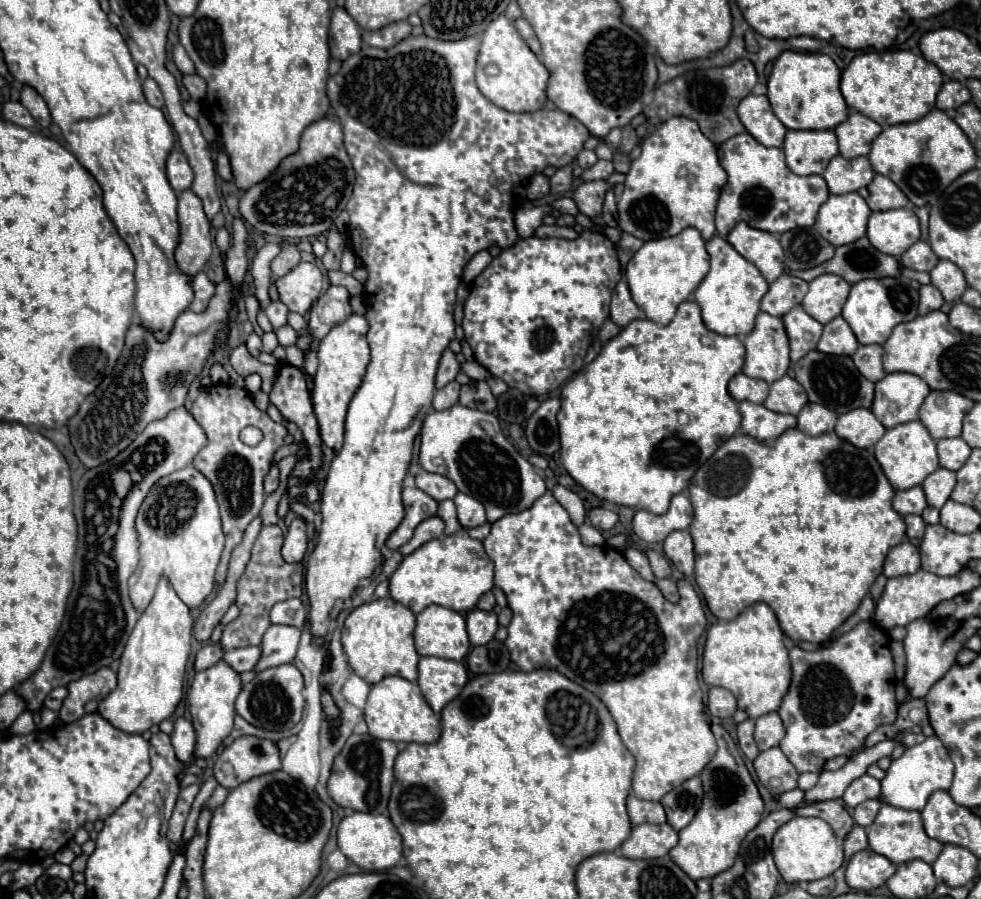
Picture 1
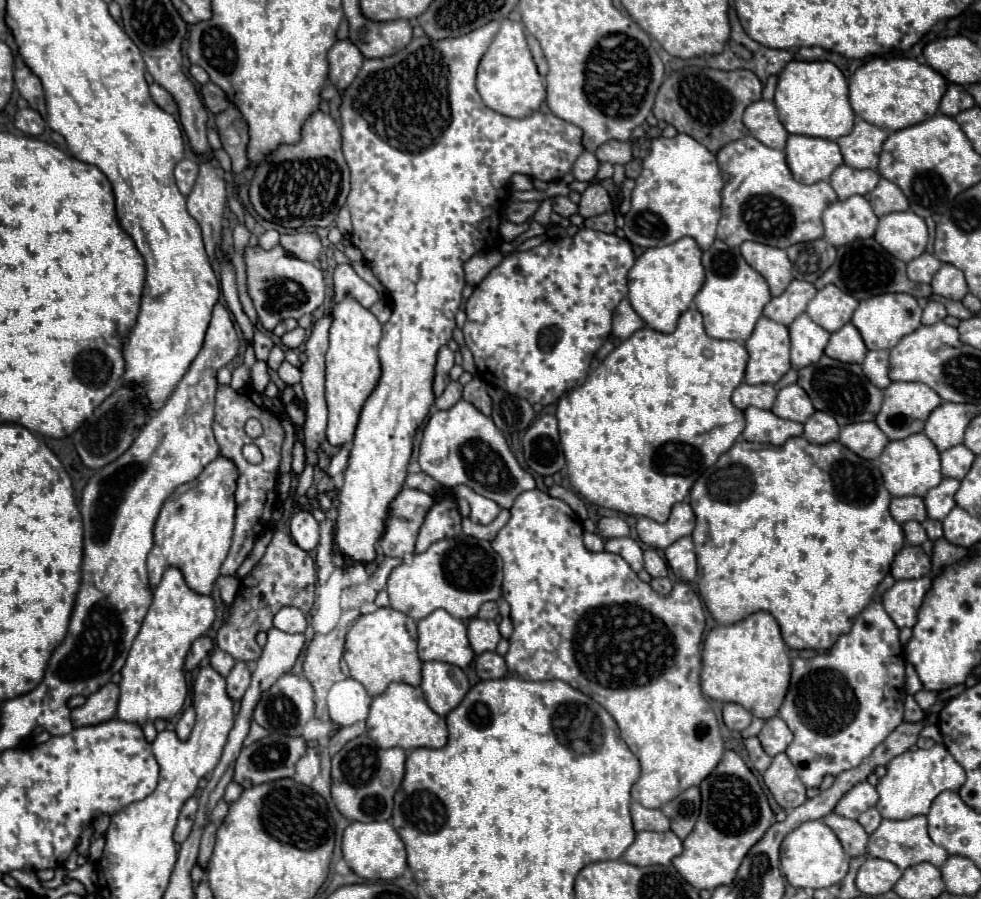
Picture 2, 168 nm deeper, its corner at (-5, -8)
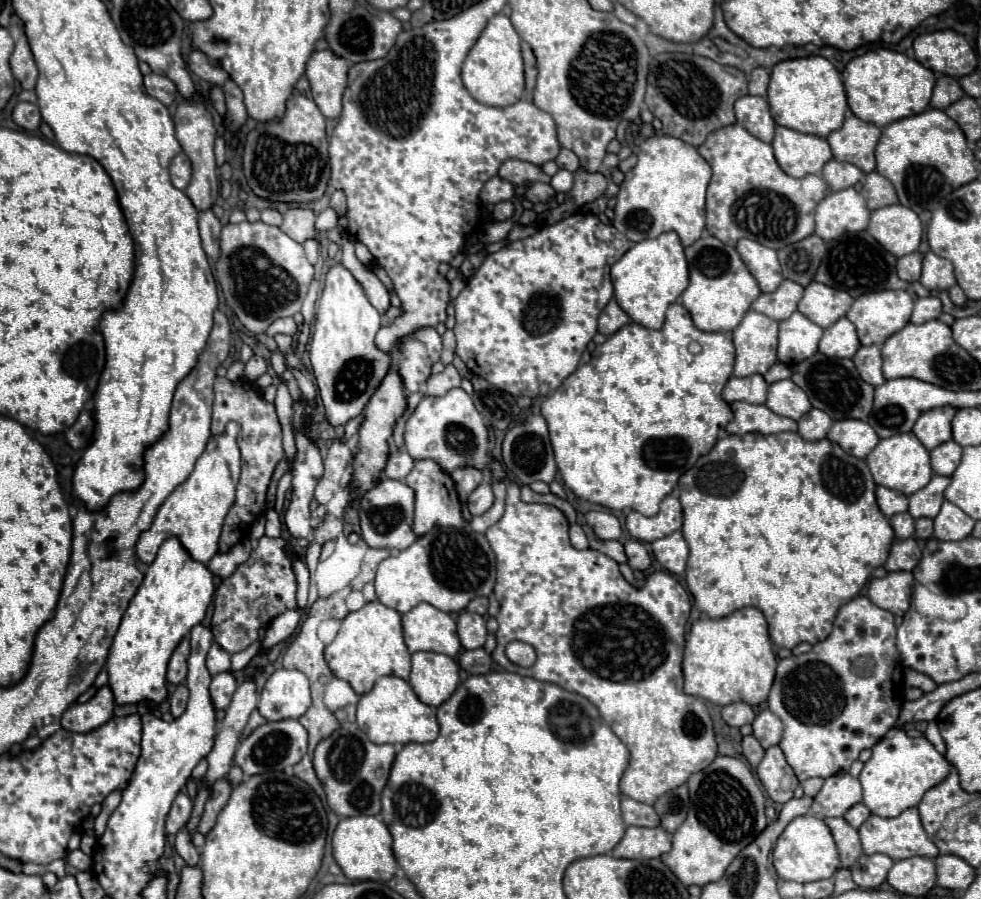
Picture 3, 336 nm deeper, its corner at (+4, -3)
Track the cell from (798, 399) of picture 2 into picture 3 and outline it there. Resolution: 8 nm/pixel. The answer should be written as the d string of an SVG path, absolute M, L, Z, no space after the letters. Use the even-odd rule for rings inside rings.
M783 379L783 381L769 385L769 395L767 395L765 405L773 413L785 415L795 421L811 409L811 403L809 403L805 391L801 391L801 387L797 387L791 379Z

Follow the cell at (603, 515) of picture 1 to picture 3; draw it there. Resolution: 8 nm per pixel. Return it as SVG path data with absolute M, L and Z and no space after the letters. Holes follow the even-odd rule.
M591 511L591 513L587 513L587 525L601 539L621 539L621 525L613 513Z

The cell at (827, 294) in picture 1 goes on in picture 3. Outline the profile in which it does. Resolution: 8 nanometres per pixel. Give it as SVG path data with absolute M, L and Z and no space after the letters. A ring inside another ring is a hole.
M813 281L805 287L805 295L799 301L799 311L819 327L829 327L849 311L851 303L853 297L849 293Z

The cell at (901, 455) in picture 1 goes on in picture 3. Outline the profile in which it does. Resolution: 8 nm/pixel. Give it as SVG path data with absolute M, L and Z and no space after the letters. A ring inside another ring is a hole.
M897 433L889 439L881 439L877 447L867 455L867 465L871 469L871 475L877 485L899 491L903 495L911 495L925 487L933 475L931 463L929 463L929 451L923 447L923 443L913 433Z

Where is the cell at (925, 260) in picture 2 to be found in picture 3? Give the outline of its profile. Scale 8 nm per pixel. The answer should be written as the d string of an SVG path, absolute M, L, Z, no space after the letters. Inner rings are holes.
M917 251L897 259L897 273L903 281L919 281L921 267L923 267L923 255Z

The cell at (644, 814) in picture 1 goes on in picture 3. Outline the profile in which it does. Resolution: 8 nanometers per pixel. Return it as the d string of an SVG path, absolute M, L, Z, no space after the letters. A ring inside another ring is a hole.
M623 797L621 799L621 813L625 825L639 825L639 827L657 827L659 825L659 815L651 805L639 803L635 799Z

